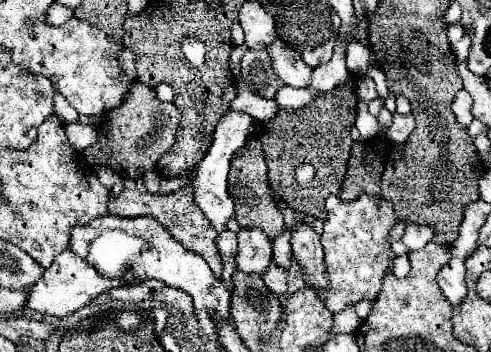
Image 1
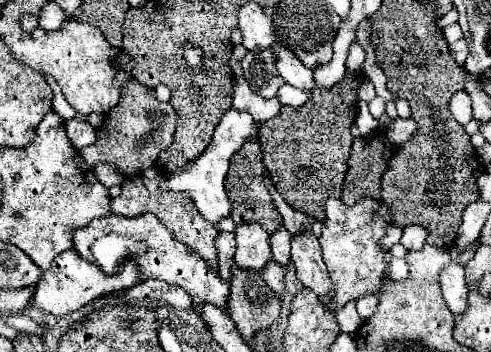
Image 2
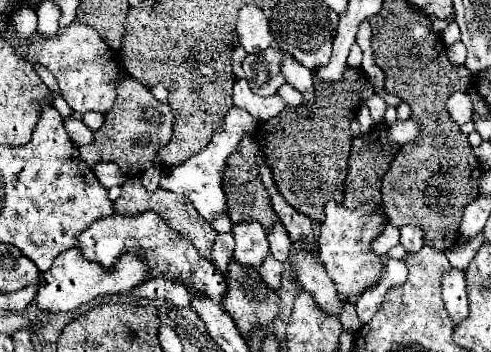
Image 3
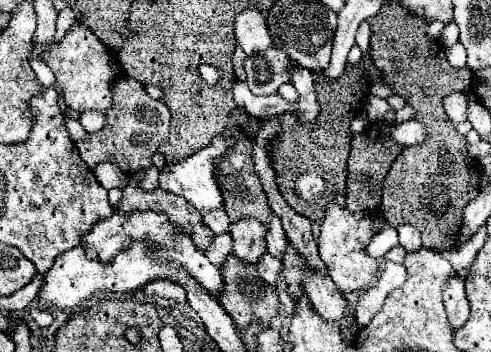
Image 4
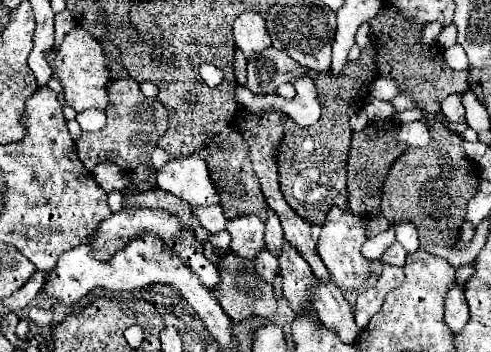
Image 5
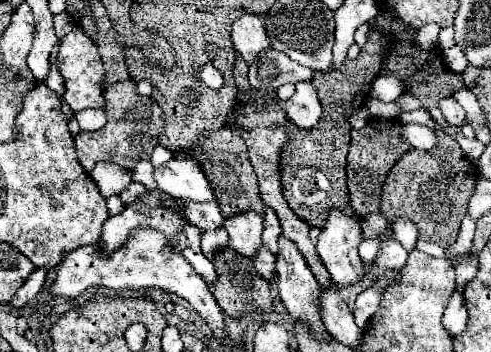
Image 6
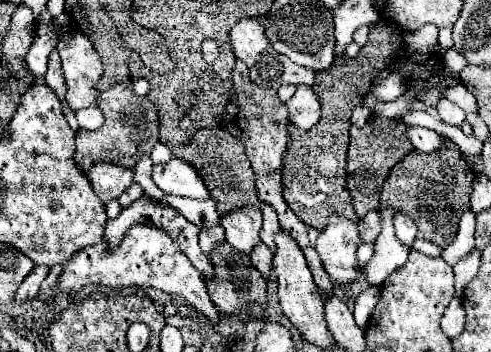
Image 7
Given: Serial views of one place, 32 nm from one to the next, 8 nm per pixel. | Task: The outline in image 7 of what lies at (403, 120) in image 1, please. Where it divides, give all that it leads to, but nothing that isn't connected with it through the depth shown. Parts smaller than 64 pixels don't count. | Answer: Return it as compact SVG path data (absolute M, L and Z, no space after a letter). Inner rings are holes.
M410 126L408 128L408 140L412 142L412 146L420 152L426 152L426 154L432 154L432 152L438 152L444 148L444 138L428 128L420 128L420 126Z

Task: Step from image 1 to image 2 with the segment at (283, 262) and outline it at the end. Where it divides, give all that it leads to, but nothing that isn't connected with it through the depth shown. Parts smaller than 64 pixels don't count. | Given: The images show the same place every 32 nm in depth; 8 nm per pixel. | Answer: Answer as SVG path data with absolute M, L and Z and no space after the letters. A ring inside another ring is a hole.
M280 226L272 236L270 236L270 248L272 248L272 258L278 264L288 264L290 262L290 240L288 232L284 232L284 226Z

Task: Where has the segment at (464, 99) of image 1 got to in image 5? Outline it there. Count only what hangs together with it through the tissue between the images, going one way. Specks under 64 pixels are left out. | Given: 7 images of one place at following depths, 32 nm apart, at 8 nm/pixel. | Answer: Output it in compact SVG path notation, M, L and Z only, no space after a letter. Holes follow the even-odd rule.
M450 94L448 98L444 98L440 102L440 108L448 122L464 122L464 106L462 106L458 94Z

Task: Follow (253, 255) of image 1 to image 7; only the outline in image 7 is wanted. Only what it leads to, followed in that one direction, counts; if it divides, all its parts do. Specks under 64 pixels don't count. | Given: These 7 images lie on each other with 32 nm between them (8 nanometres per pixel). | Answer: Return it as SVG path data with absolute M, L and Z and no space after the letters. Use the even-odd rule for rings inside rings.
M242 206L220 218L220 224L226 234L226 242L232 244L240 252L252 252L252 248L260 242L260 208Z

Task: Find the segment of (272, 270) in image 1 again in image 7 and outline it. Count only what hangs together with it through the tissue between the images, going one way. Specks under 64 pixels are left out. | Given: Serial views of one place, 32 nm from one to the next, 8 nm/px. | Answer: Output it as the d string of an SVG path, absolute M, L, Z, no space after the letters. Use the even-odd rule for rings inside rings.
M258 244L252 254L250 254L250 260L254 264L256 270L260 270L264 276L268 276L268 272L272 270L272 252L266 244Z

